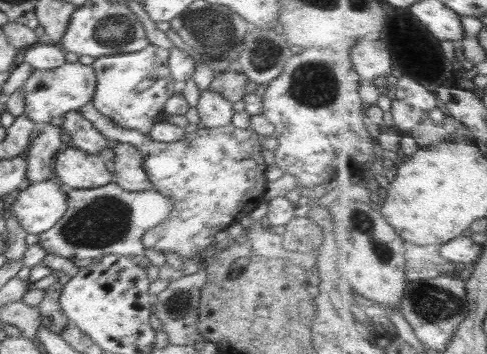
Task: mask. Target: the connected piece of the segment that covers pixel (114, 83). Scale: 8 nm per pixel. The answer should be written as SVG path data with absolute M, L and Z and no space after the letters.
M150 44L139 52L98 56L91 64L96 74L96 89L92 98L94 107L103 116L114 120L119 126L131 128L147 135L152 126L160 120L167 99L175 94L178 87L168 69L169 55L169 50Z

